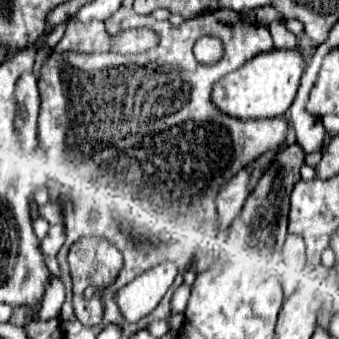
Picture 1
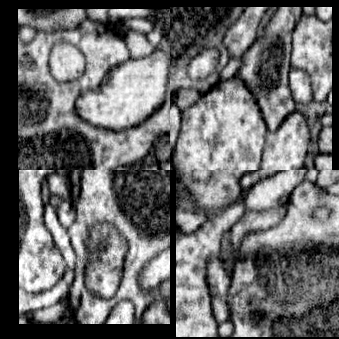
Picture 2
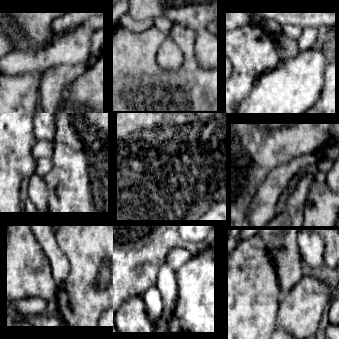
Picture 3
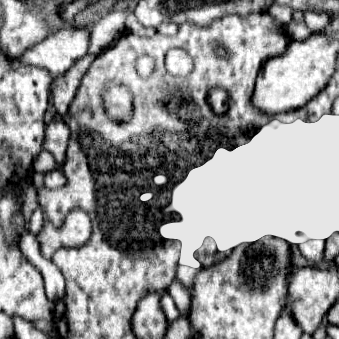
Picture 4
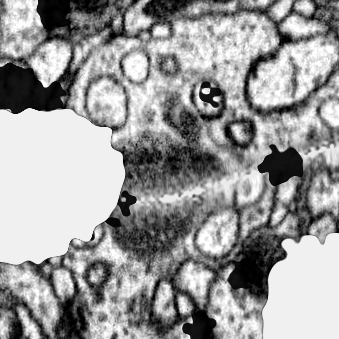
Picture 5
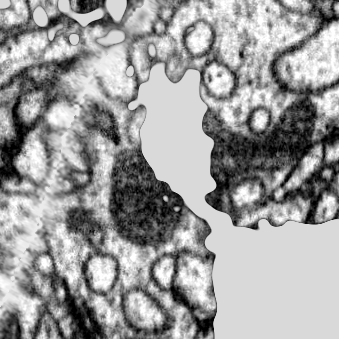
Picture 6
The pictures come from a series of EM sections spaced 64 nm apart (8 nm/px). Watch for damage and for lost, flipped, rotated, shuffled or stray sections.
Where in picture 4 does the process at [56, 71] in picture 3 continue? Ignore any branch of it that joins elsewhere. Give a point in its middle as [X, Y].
[66, 87]

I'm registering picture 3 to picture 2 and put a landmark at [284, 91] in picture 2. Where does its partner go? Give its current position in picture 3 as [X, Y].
[293, 257]

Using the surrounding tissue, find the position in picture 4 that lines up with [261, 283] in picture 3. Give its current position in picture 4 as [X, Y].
[259, 280]

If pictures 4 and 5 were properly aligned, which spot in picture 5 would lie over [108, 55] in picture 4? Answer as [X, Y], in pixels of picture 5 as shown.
[98, 56]

